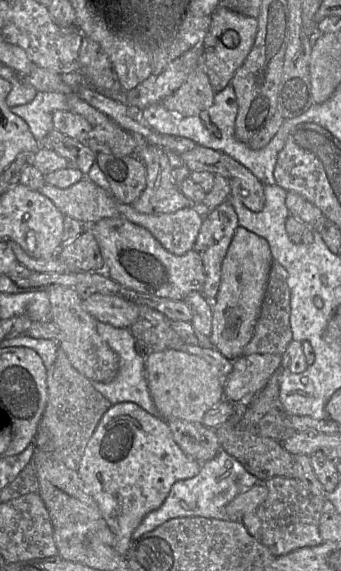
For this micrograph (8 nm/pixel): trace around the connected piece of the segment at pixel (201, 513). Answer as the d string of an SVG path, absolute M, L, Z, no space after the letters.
M221 450L213 459L201 464L197 476L176 482L164 503L143 518L133 531L131 538L132 540L137 539L174 518L204 517L228 520L225 512L226 505L259 482L240 462L226 451Z

